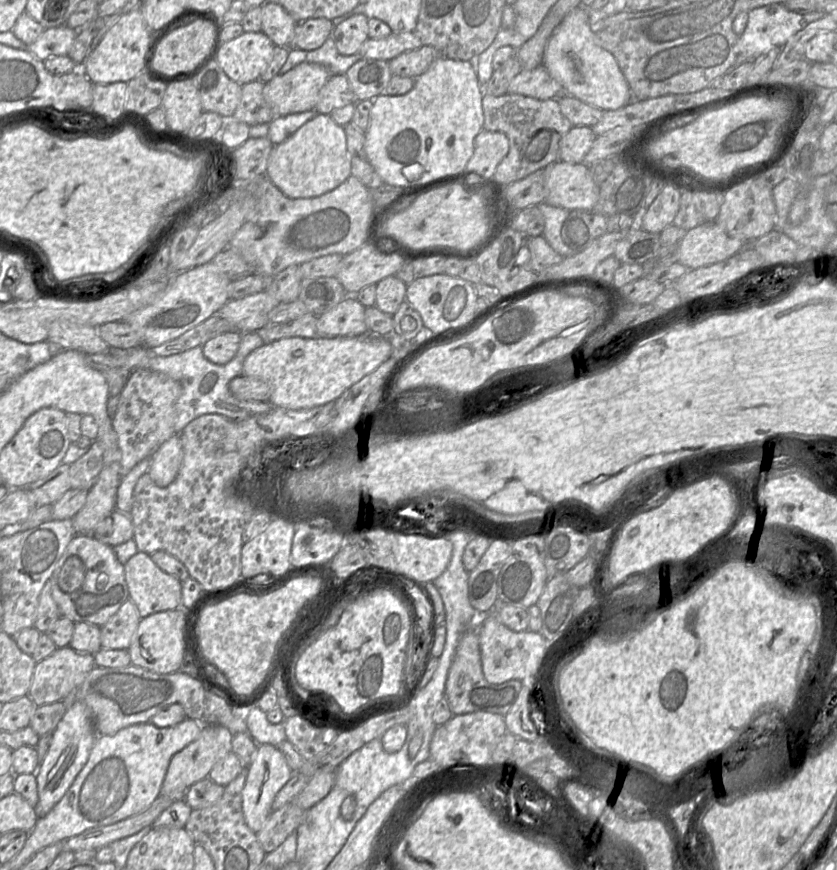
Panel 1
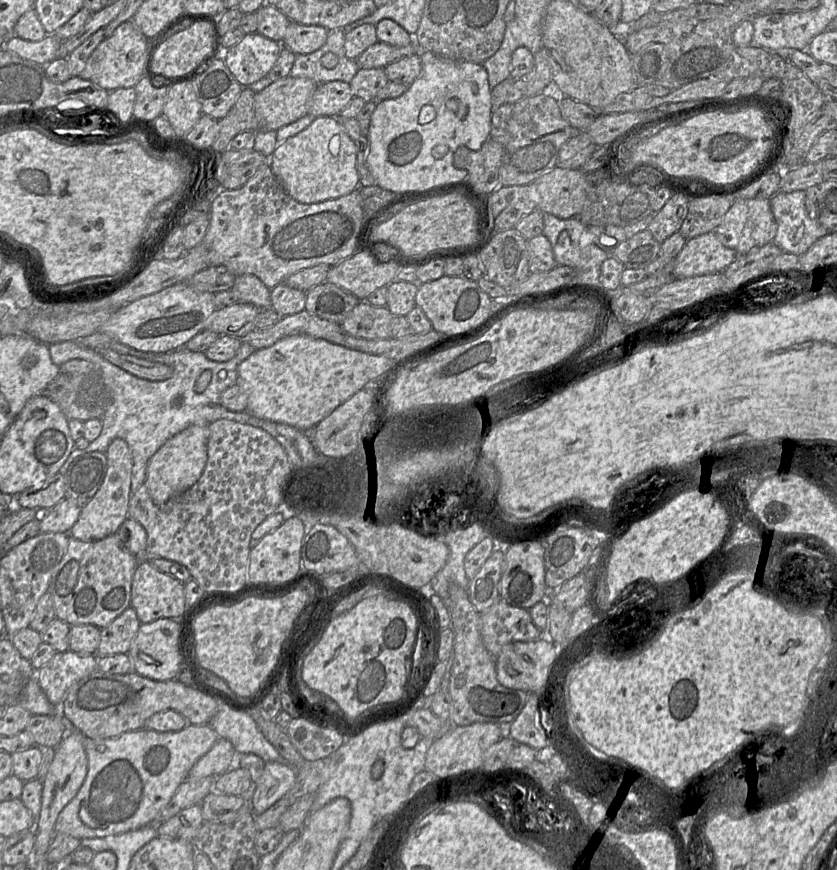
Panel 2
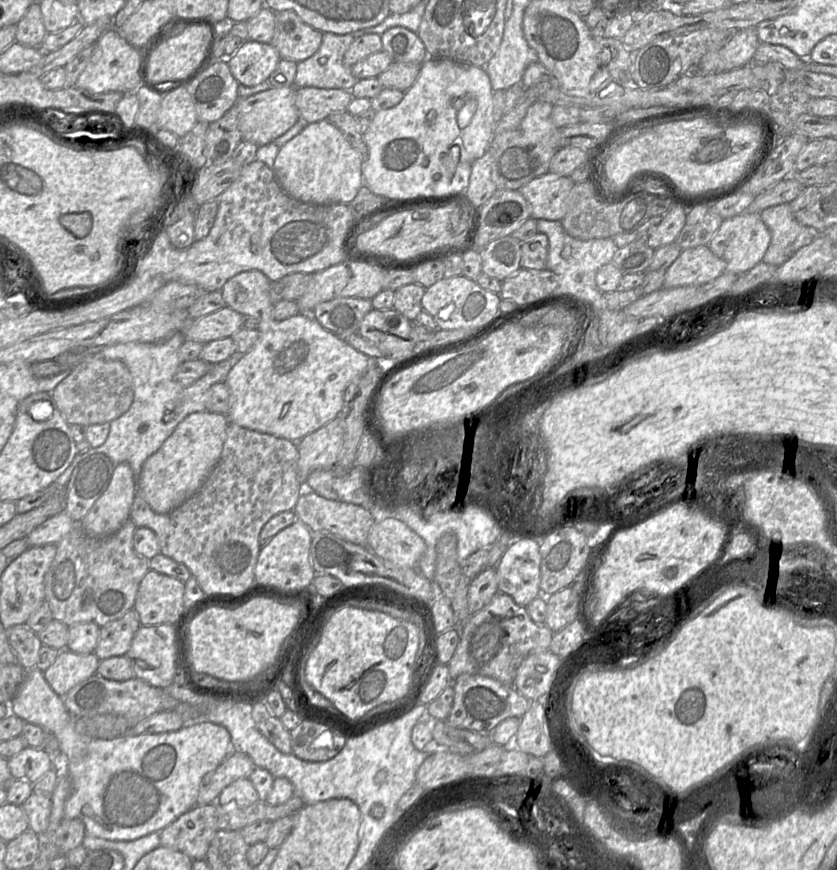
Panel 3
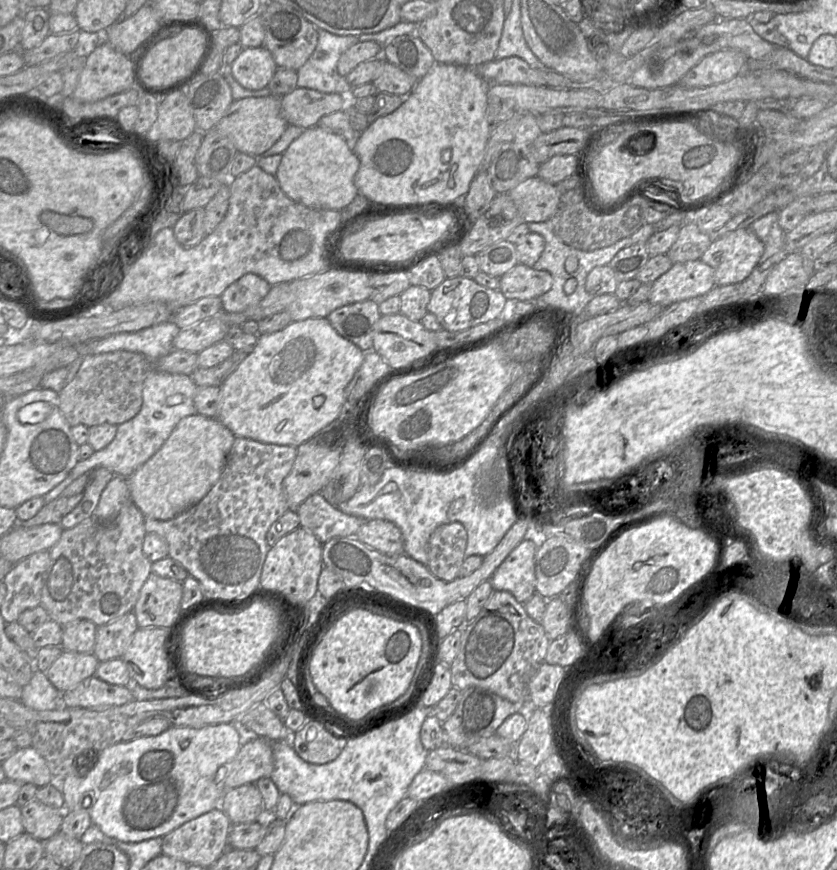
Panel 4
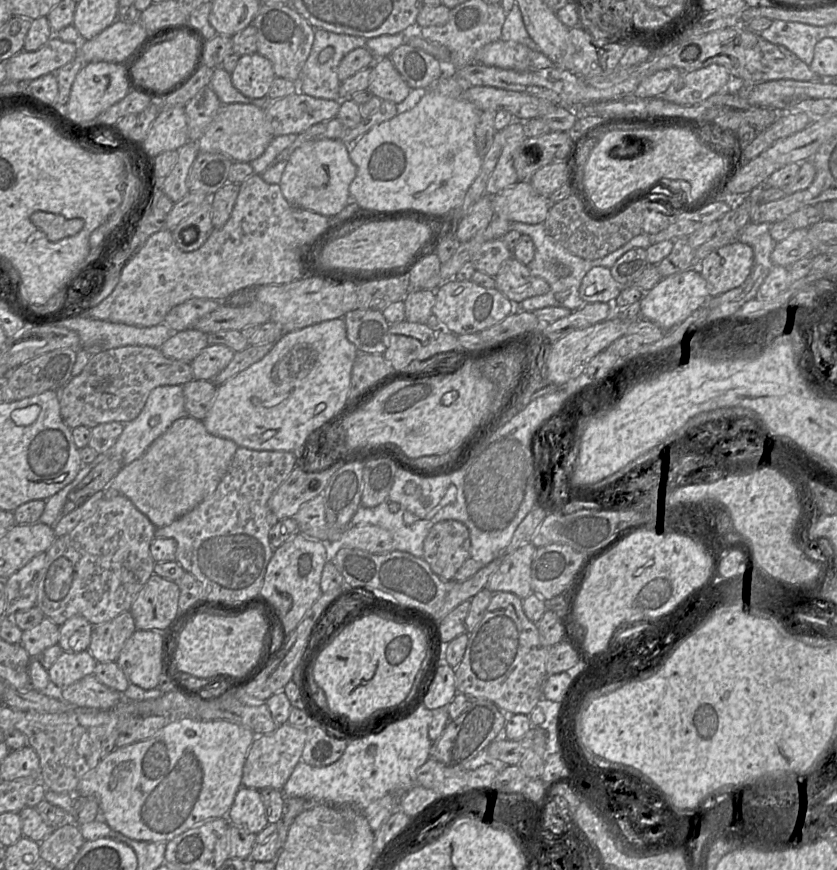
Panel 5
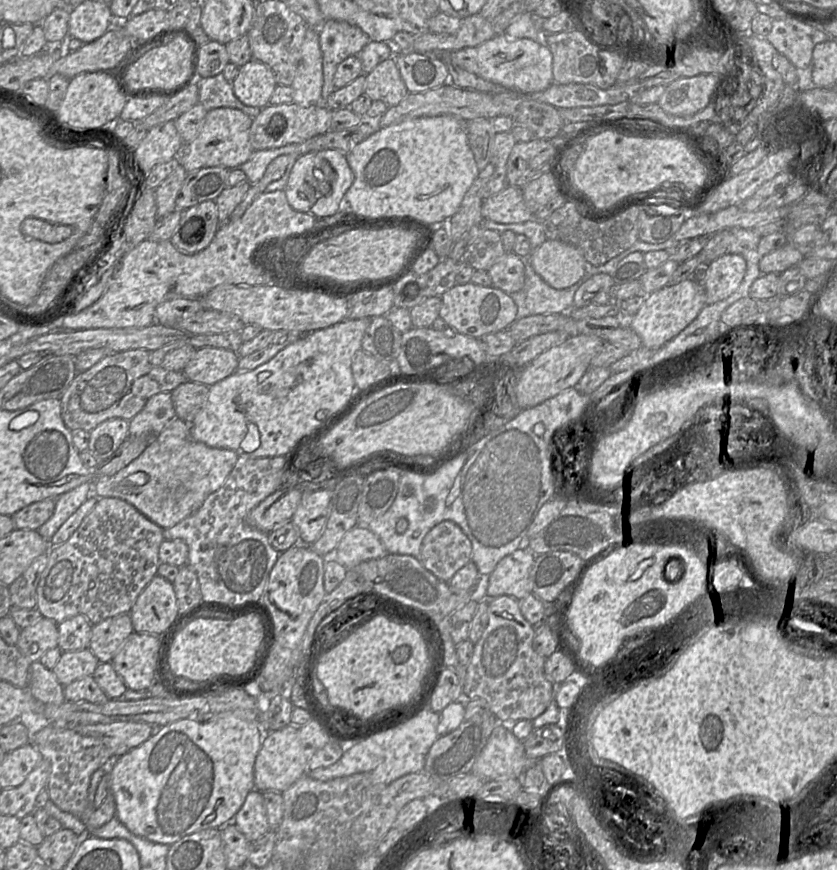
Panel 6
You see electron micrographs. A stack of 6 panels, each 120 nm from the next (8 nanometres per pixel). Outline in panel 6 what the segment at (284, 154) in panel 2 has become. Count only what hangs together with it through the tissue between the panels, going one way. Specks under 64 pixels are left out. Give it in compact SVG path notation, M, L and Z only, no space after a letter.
M322 149L297 158L284 191L294 210L323 218L339 211L340 202L353 182L354 173L348 164L347 153L337 149Z

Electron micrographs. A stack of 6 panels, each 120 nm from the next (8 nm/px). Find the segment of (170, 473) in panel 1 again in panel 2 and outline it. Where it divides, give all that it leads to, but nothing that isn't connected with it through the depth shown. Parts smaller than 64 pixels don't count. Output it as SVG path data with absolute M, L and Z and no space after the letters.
M193 424L167 440L150 458L144 485L156 504L164 504L192 487L201 477L207 462L209 430Z

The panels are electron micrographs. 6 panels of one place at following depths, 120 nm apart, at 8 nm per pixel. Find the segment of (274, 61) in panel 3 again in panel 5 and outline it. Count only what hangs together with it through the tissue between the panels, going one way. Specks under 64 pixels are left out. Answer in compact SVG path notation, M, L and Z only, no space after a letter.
M256 52L240 56L231 78L244 96L257 99L268 95L276 75L271 61Z

